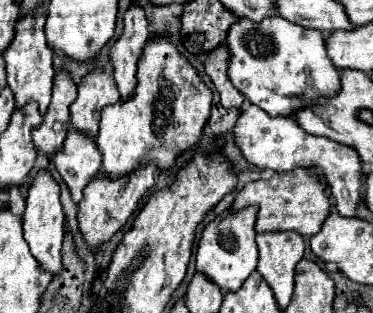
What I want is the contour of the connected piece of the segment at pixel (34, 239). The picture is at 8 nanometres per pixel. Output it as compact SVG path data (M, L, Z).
M38 174L28 190L26 198L26 210L22 216L22 228L24 228L24 240L30 246L30 252L36 256L40 268L50 274L62 272L62 238L64 238L64 212L60 206L60 188L52 180L50 174Z

